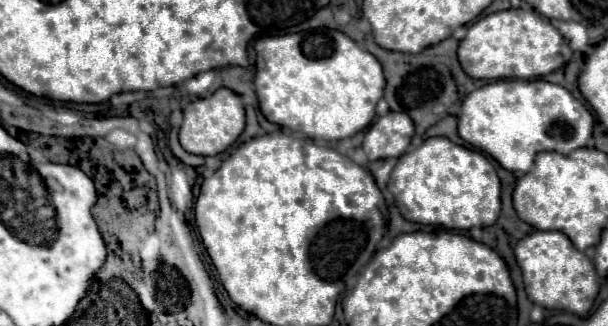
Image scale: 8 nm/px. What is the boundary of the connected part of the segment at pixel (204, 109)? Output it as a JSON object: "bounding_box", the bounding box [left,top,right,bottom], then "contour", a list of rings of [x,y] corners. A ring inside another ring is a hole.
{"bounding_box":[179,88,245,156],"contour":[[[227,88],[217,90],[209,98],[199,98],[185,108],[185,118],[179,128],[179,142],[181,146],[199,156],[215,156],[223,150],[227,150],[243,132],[245,128],[245,108],[239,100],[239,96]]]}

